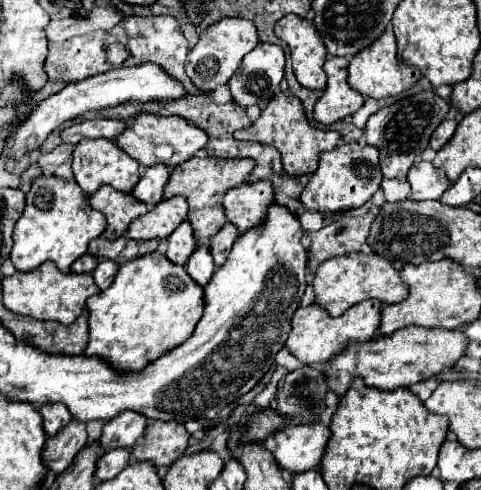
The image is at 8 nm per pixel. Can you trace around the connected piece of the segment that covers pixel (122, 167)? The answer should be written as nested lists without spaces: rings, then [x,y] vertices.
[[[86,139],[80,141],[74,149],[74,159],[72,159],[72,171],[76,183],[82,187],[86,195],[92,195],[102,183],[112,185],[118,191],[130,193],[132,187],[138,183],[140,173],[138,173],[138,161],[134,161],[126,151],[118,149],[118,145],[110,139]]]

